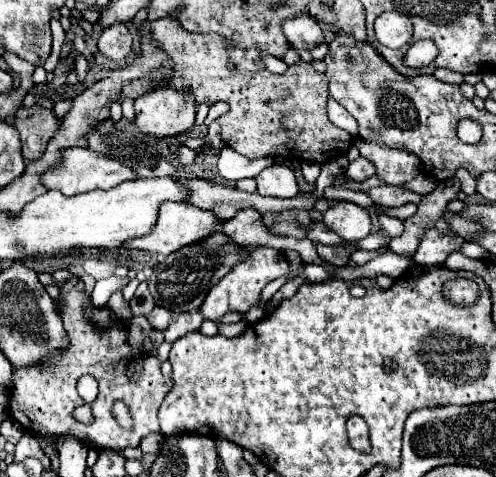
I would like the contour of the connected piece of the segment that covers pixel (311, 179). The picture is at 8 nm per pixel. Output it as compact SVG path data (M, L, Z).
M302 163L302 175L304 175L306 183L314 185L320 175L320 165L318 163Z

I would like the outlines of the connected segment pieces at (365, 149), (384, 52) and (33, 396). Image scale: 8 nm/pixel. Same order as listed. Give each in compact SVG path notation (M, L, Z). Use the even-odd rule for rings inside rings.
M356 137L354 145L360 155L376 165L376 175L386 185L404 185L414 179L420 169L420 159L406 149L392 149L388 145L378 145L376 141L366 141Z
M410 43L404 45L404 47L400 47L400 49L386 49L386 47L380 45L380 55L386 57L402 75L414 77L414 75L420 75L420 69L410 69L410 67L404 63L404 53L406 53L408 47L410 47Z
M70 279L68 283L60 285L62 301L58 303L58 311L64 321L64 329L70 337L70 349L52 365L52 369L14 369L12 373L12 389L10 389L10 415L20 421L30 431L48 431L50 435L72 435L96 449L124 449L124 447L138 447L140 439L158 433L160 425L156 413L168 393L172 389L172 381L166 381L160 373L160 361L156 359L156 351L134 351L128 347L126 329L118 323L98 329L92 325L82 311L84 301L84 285L78 279ZM132 359L144 361L142 379L138 383L128 381L126 365ZM82 375L92 375L98 381L98 397L90 403L92 407L92 423L80 423L72 413L76 407L84 405L86 401L76 391L76 381ZM114 401L124 401L130 409L134 427L122 429L116 423L112 413Z

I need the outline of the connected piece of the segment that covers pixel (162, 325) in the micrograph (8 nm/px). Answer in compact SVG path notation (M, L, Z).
M154 307L154 311L148 315L148 321L150 321L150 325L154 329L164 331L168 327L168 323L170 323L170 311L164 309L164 307Z

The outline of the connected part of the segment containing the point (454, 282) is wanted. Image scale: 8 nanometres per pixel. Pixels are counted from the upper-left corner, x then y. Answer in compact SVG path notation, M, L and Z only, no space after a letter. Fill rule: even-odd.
M450 279L444 283L444 297L454 305L474 305L476 299L480 299L480 289L470 279Z

